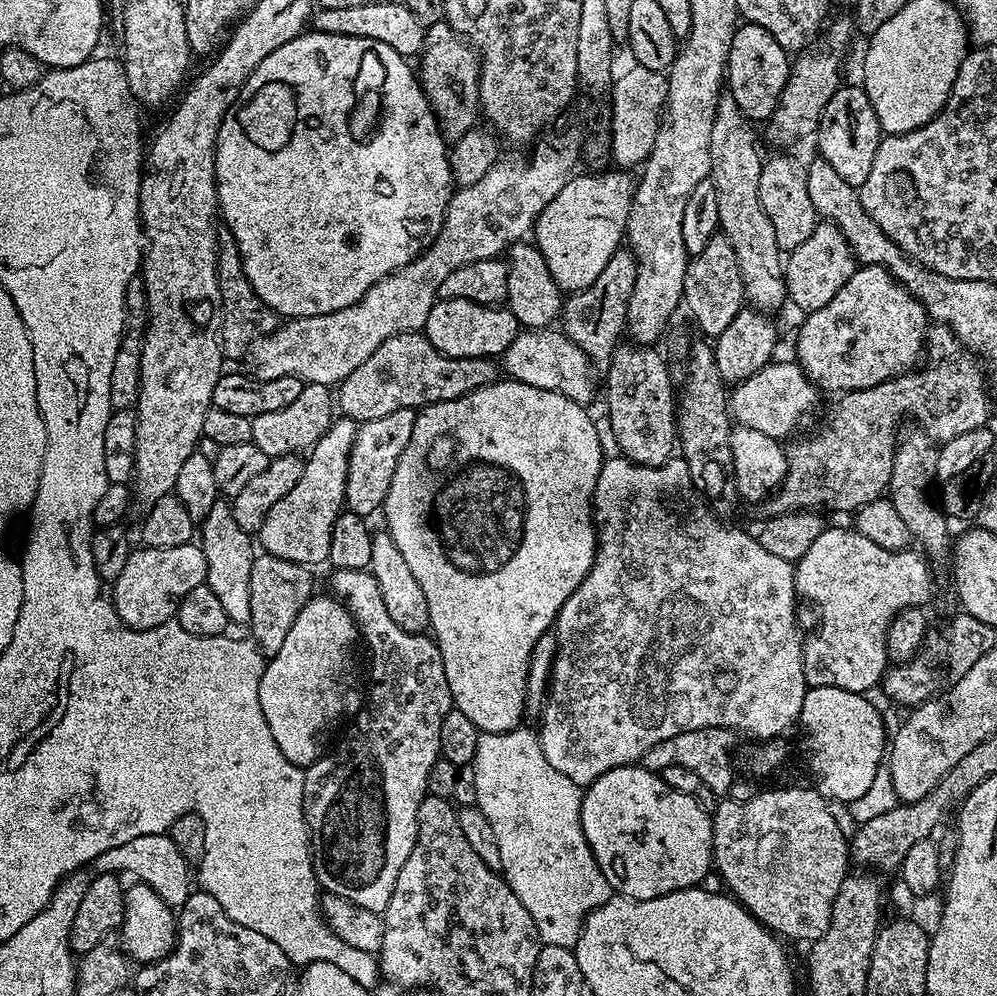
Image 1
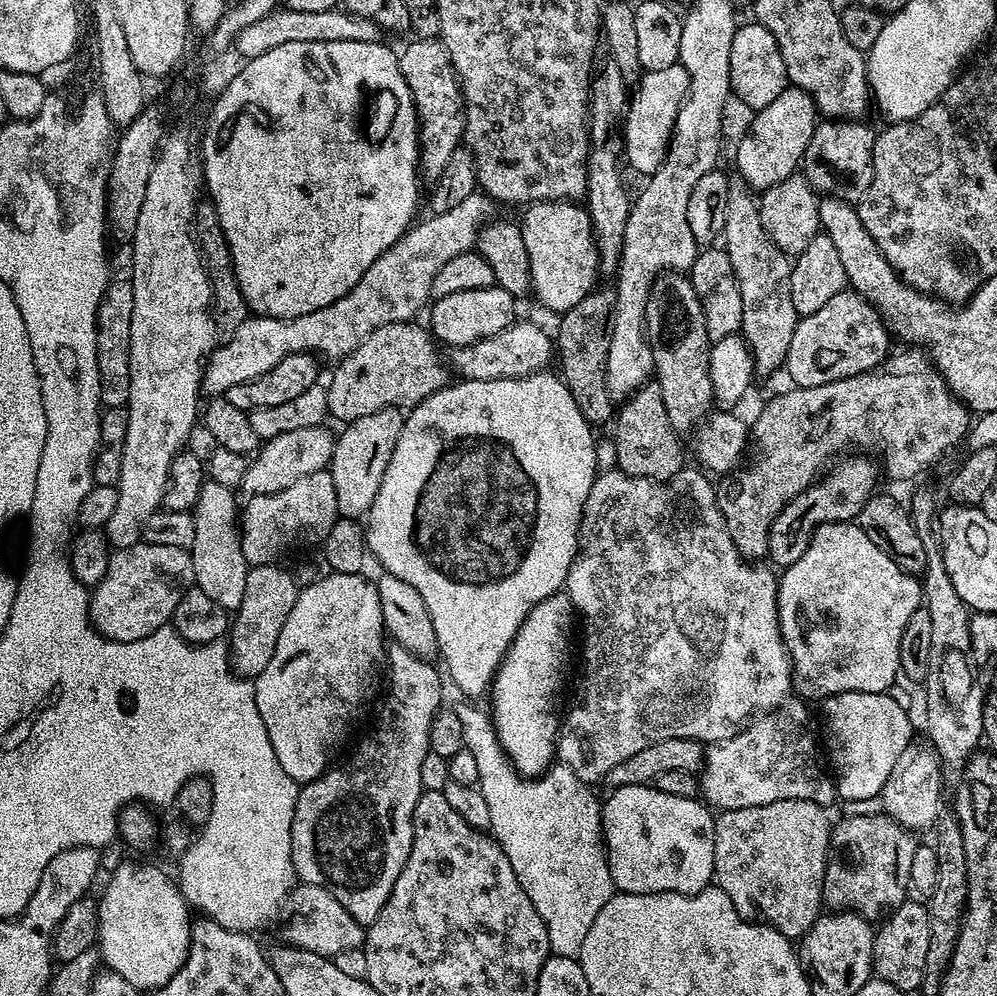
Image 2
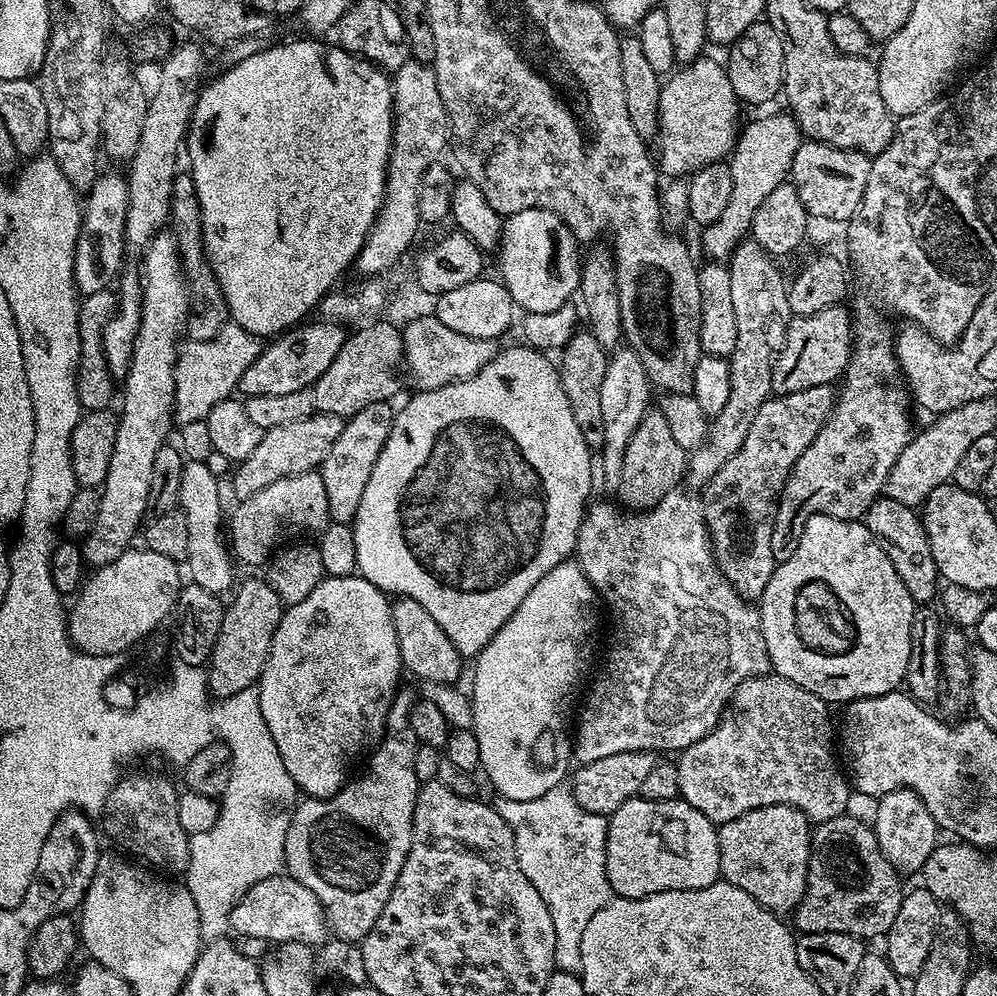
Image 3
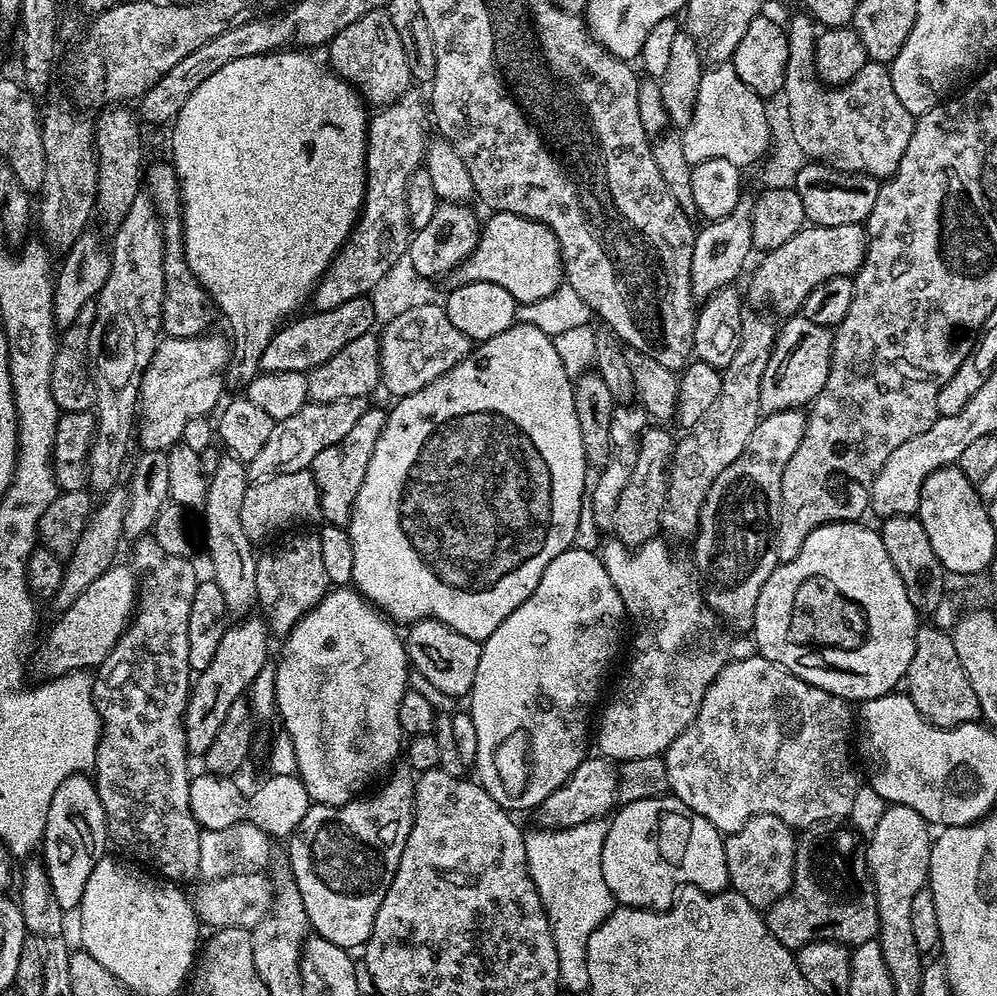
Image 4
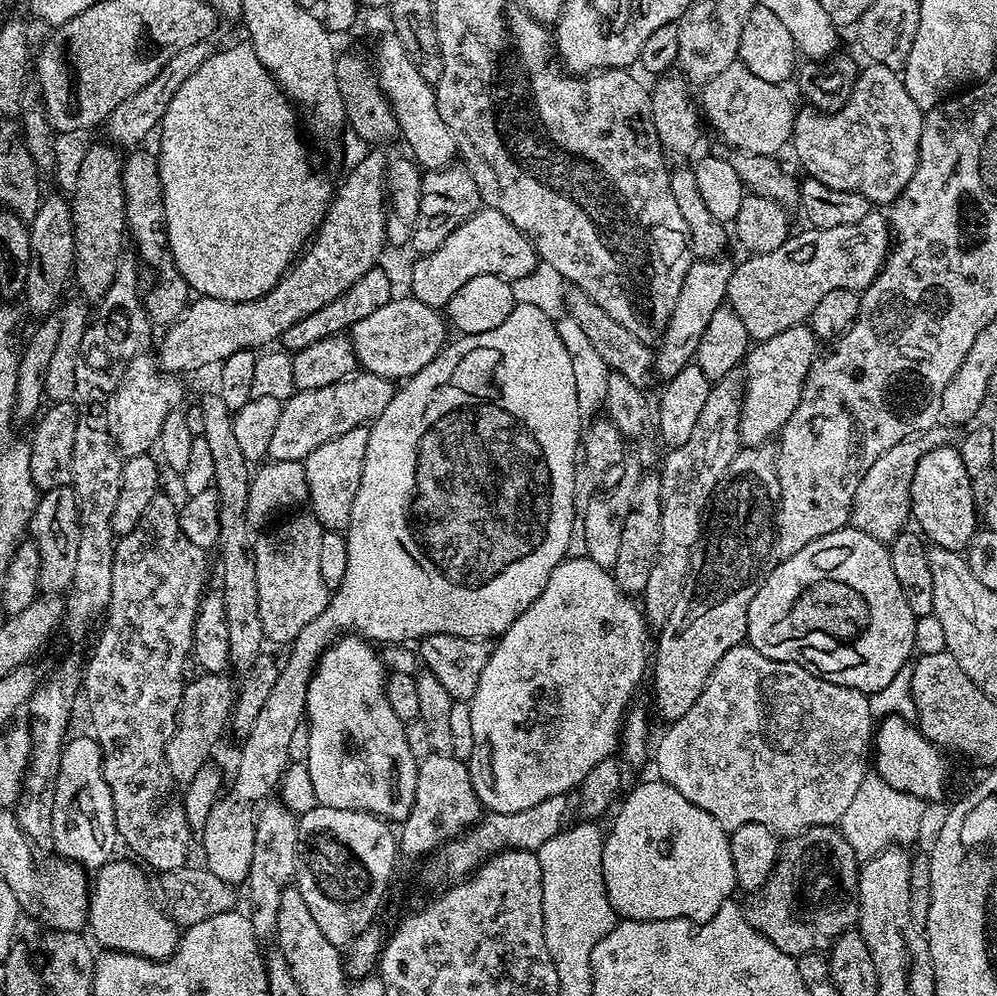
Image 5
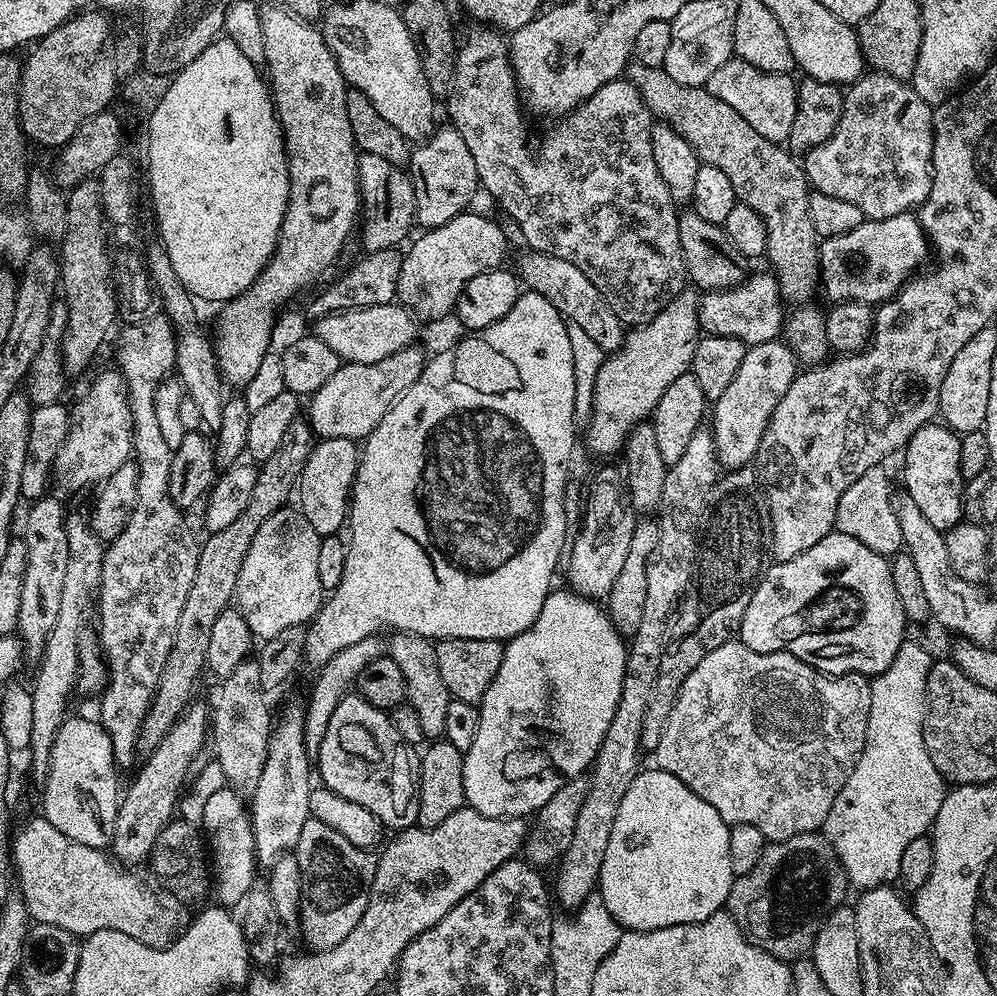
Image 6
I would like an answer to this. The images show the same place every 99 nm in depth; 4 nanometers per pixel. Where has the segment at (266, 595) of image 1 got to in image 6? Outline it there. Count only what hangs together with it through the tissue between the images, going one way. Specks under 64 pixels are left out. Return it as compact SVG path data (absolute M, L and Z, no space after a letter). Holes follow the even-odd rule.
M193 702L184 709L178 720L174 722L170 734L166 734L166 738L162 738L162 742L153 752L147 753L145 760L148 761L141 766L140 773L136 776L136 781L129 786L128 793L125 796L123 793L116 809L116 821L114 822L114 834L112 835L110 852L121 865L140 866L136 864L142 863L143 860L145 863L151 857L152 847L158 842L162 830L174 819L174 813L178 808L178 801L182 796L180 787L183 786L184 779L188 776L188 767L195 762L196 755L204 748L204 740L206 744L209 736L209 705L207 703L199 704L199 702Z

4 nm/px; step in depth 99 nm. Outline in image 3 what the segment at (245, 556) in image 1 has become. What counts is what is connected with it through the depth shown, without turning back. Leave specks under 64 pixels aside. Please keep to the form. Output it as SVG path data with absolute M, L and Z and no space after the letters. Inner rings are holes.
M187 461L178 486L178 511L186 518L186 572L192 575L189 576L191 583L202 586L202 590L224 594L233 587L234 557L226 539L226 508L224 512L220 484L221 481L210 472L205 462Z

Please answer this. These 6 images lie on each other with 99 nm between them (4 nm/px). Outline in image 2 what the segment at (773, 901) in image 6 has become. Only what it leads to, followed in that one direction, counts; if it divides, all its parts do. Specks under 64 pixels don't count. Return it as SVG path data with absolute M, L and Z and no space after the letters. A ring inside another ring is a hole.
M887 814L844 816L835 821L822 886L824 908L856 912L869 922L883 921L909 895L910 866L918 847L912 836L915 835L909 829Z

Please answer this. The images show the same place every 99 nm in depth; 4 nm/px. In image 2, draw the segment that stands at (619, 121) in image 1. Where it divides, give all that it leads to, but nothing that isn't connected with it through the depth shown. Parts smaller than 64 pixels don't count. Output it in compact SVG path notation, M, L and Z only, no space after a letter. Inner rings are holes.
M677 62L674 66L669 66L666 70L654 70L644 72L634 84L634 91L628 101L622 121L622 156L636 172L641 172L644 178L652 175L658 170L658 166L664 160L664 155L668 153L668 139L672 136L672 127L676 121L676 111L680 108L680 103L688 96L688 75L682 65Z

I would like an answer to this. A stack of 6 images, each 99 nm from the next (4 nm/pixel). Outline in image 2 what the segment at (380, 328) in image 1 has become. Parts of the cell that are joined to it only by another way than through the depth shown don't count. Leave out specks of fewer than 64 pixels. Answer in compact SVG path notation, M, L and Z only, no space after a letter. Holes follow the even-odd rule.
M477 190L470 194L470 198L458 202L458 206L429 215L429 220L421 219L413 223L412 227L402 234L402 238L398 238L398 242L394 242L394 246L390 246L390 250L383 252L374 262L374 266L370 266L370 270L366 270L366 274L358 278L358 282L349 292L342 294L338 302L330 302L330 306L322 306L322 310L314 310L314 314L302 314L298 318L289 320L279 320L269 316L245 317L244 321L235 328L231 339L217 345L209 356L208 363L204 366L203 391L212 398L223 397L224 392L230 390L230 386L238 386L258 378L267 370L272 370L278 362L282 362L282 358L286 358L292 352L311 352L321 357L324 355L326 359L332 360L331 362L339 362L349 356L370 334L374 334L378 326L390 326L394 322L403 320L415 321L419 317L416 315L419 314L420 307L424 303L425 305L429 303L434 274L438 274L438 270L446 266L446 262L458 258L458 254L475 249L476 235L485 224L489 223L493 215L492 207L494 207L493 201L485 196L483 191Z

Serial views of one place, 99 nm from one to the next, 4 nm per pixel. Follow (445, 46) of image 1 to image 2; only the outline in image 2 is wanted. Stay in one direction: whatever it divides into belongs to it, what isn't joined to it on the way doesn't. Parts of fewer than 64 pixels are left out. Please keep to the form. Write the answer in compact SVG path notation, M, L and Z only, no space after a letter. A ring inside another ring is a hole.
M412 38L404 49L399 49L398 59L402 78L406 78L406 86L410 86L416 120L420 123L421 165L425 169L442 169L464 138L464 95L460 93L460 81L439 39Z

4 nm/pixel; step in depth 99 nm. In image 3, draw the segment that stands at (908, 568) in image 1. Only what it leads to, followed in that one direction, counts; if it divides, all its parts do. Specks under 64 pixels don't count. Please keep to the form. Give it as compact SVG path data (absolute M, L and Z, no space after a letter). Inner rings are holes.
M814 514L814 518L806 522L804 533L798 542L798 550L794 550L791 558L777 563L770 582L766 582L766 590L760 596L758 607L762 638L766 642L771 671L777 676L802 686L802 690L810 690L810 694L818 694L818 698L822 698L830 706L836 706L836 704L847 706L854 700L881 696L887 692L897 691L905 683L910 662L910 626L914 622L918 605L910 598L910 590L902 586L902 578L898 578L898 570L894 570L890 558L884 553L878 541L872 537L872 531L868 529L867 523L860 520L843 520L826 514Z

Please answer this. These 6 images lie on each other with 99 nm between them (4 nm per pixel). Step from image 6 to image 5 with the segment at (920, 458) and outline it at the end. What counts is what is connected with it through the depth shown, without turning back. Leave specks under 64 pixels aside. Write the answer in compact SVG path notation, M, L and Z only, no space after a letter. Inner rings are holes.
M951 443L938 446L926 454L918 462L914 470L914 482L910 486L910 498L912 499L911 519L916 520L915 527L922 533L923 539L929 545L960 552L967 549L970 538L978 530L978 505L974 500L971 490L972 476L966 474L966 466L962 462L962 454L959 447Z

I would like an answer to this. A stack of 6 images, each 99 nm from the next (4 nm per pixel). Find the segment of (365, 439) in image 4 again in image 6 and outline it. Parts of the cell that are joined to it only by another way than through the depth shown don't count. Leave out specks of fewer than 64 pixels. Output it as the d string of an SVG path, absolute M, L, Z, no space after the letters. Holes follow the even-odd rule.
M350 438L317 439L313 443L310 458L306 458L306 466L300 475L298 510L320 536L335 536L345 527L361 455L357 441Z

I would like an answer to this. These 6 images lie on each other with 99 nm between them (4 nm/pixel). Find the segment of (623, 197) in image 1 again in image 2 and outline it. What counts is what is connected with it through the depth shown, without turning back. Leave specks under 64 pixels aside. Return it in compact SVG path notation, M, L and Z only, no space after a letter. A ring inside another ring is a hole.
M541 200L527 205L523 212L520 233L522 242L526 242L531 291L555 314L568 312L578 306L597 283L598 253L587 207L571 200Z

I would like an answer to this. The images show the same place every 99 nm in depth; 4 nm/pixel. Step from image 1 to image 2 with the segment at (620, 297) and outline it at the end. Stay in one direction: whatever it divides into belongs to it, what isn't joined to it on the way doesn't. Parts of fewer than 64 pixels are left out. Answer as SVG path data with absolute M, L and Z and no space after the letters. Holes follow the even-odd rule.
M611 287L599 288L589 292L586 298L582 298L582 302L578 302L578 306L563 313L559 317L560 329L554 332L554 348L558 353L558 364L560 360L559 375L574 398L574 406L582 410L582 418L586 418L586 422L593 426L604 424L607 420L609 423L614 416L614 401L606 390L606 354L610 354L612 310L616 307L616 293Z

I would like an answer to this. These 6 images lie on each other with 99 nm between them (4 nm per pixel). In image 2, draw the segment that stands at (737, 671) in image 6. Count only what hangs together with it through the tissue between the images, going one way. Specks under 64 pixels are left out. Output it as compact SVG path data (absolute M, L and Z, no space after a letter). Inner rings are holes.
M792 698L778 707L773 708L770 712L757 715L738 735L731 736L728 740L722 740L719 744L711 745L704 753L704 766L698 773L700 783L699 795L703 803L709 809L719 810L720 812L729 812L730 810L742 810L746 806L766 806L770 802L782 802L783 800L809 800L821 806L837 803L836 785L833 777L827 771L820 769L820 764L816 761L816 740L812 737L812 732L808 729L808 708L809 705L803 699Z

